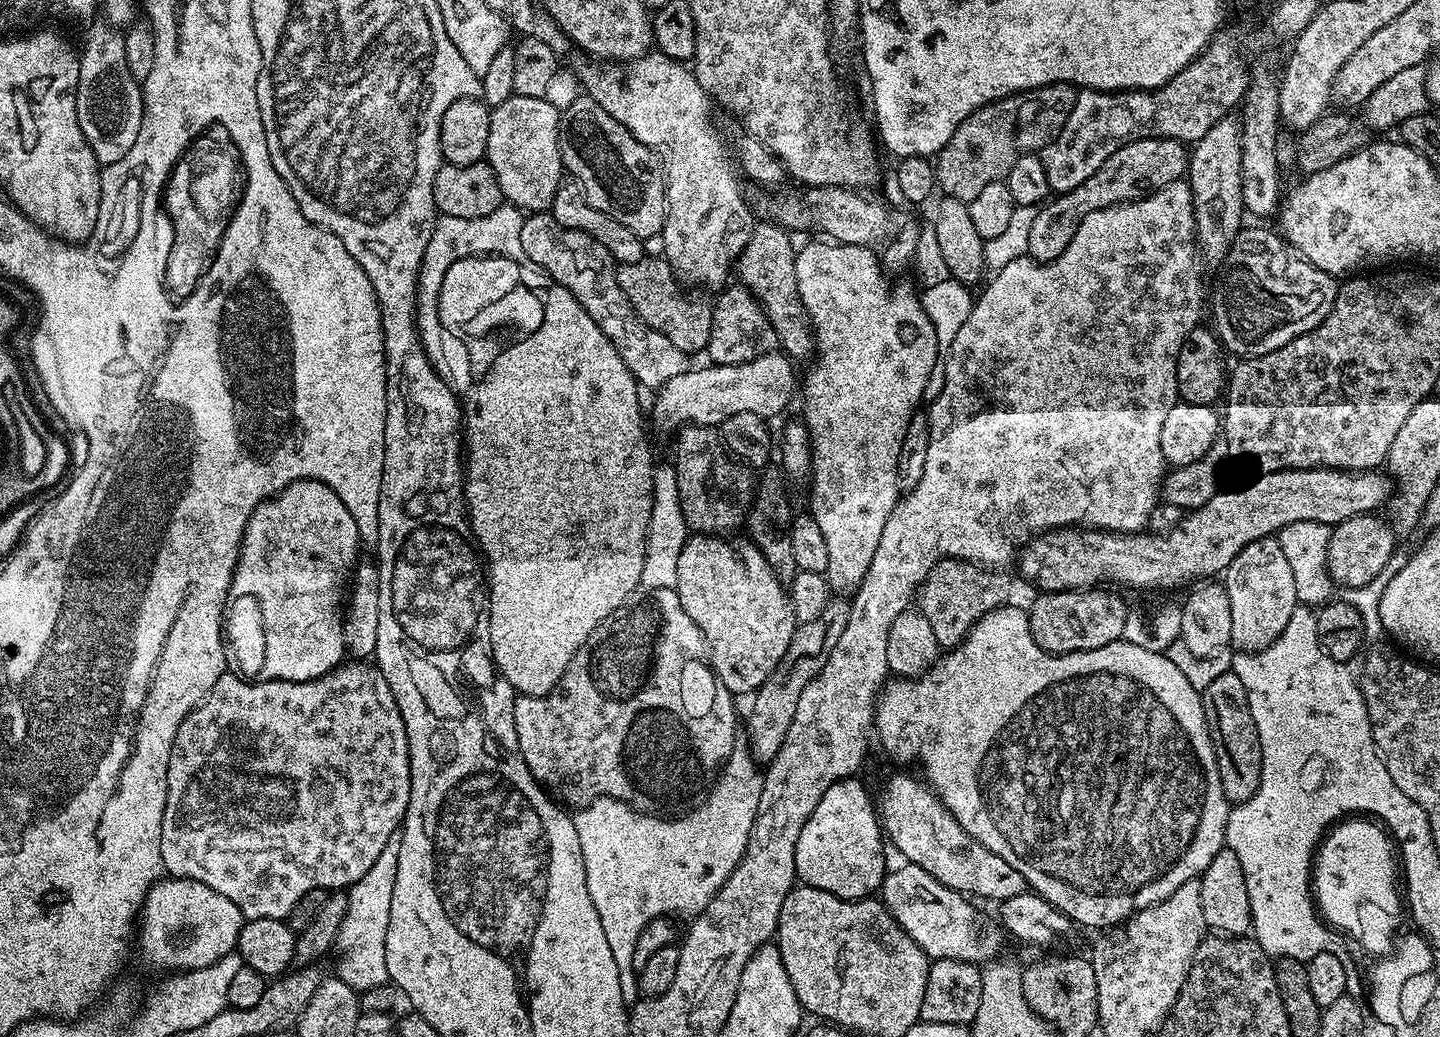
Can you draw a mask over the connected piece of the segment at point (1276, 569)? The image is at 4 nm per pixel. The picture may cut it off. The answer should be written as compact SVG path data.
M1276 536L1250 542L1250 546L1246 546L1246 550L1242 550L1242 554L1238 554L1238 558L1234 558L1234 562L1230 562L1230 566L1222 573L1222 585L1230 602L1233 627L1231 643L1239 651L1262 651L1279 638L1282 630L1286 630L1286 622L1297 615L1298 583Z

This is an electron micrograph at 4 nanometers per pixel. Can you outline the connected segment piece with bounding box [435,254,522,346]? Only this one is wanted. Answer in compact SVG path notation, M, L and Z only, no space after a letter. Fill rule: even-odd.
M492 254L487 260L483 256L462 258L455 268L446 270L444 288L438 294L435 315L443 322L445 330L450 331L469 346L475 345L475 340L484 340L489 335L487 330L478 326L478 320L485 319L486 314L490 314L493 304L500 301L510 282L521 279L519 276L522 276L522 270L509 256Z

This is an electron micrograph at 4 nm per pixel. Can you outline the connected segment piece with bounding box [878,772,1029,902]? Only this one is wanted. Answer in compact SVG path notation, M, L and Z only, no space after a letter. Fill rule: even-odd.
M904 772L890 777L884 784L880 800L878 796L878 819L883 835L890 841L891 847L893 844L904 855L907 863L922 866L926 874L938 878L938 882L950 886L950 890L972 898L985 896L993 902L1029 891L1026 878L1022 878L1022 874L1018 874L1010 862L1002 862L998 854L986 850L982 842L958 826L954 814L946 810L946 806L923 779L915 780Z

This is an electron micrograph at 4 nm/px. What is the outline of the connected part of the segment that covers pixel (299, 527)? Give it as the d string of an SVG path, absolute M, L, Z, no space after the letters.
M299 480L290 486L286 486L277 496L272 496L269 500L264 500L260 503L254 510L254 514L250 514L250 518L248 519L248 525L246 526L244 537L240 543L240 557L236 563L236 569L232 575L232 581L230 582L228 597L224 603L222 635L224 637L224 659L226 661L227 671L233 676L240 676L243 680L250 680L253 682L257 680L293 680L294 682L306 682L307 680L319 680L321 676L325 676L325 674L331 672L332 669L341 667L342 661L346 656L346 649L344 647L344 608L342 605L346 600L346 581L349 579L350 573L355 569L358 563L358 557L356 557L356 555L359 554L360 548L362 549L362 541L360 539L358 526L354 522L354 514L350 514L350 510L346 510L346 506L342 502L342 498L338 498L338 494L334 490L330 490L330 486L326 486L322 482L318 482L317 480Z

